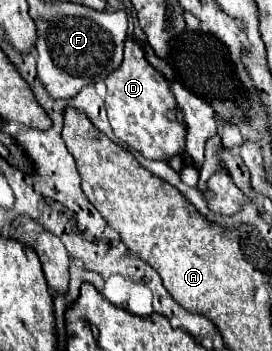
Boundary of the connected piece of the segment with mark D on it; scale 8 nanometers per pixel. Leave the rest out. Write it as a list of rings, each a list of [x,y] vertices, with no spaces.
[[[126,39],[124,61],[112,75],[108,75],[106,87],[108,119],[120,141],[140,151],[146,159],[166,161],[184,151],[186,123],[182,119],[182,111],[176,107],[168,81],[146,61],[142,47],[134,39]]]

